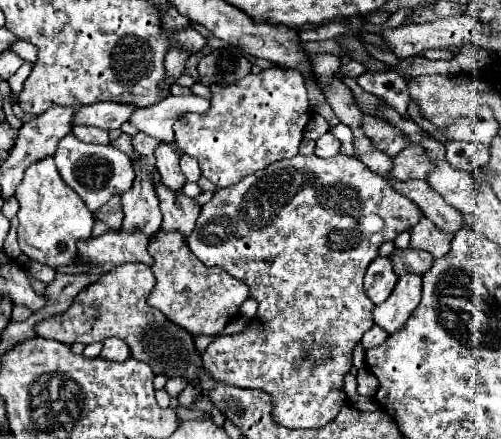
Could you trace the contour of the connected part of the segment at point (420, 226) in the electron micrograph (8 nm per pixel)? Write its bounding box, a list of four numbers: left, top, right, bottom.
[411,217,451,259]

